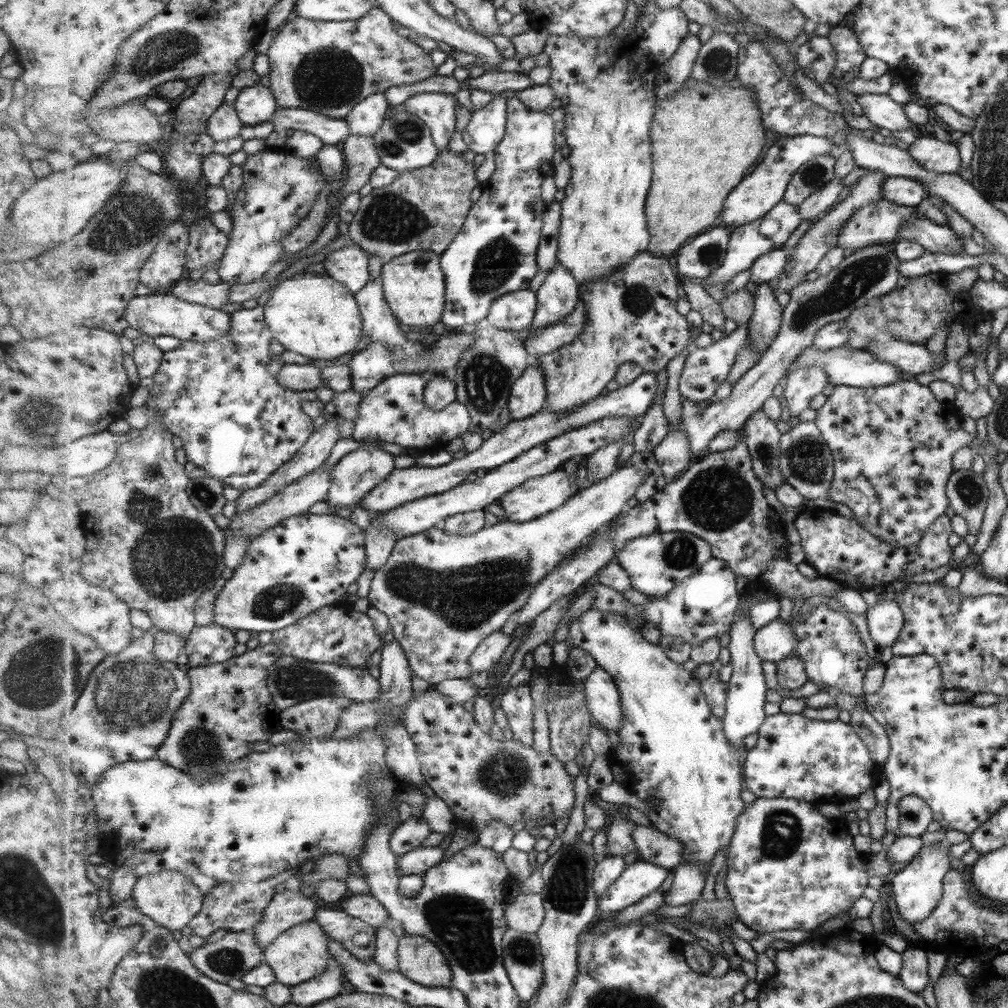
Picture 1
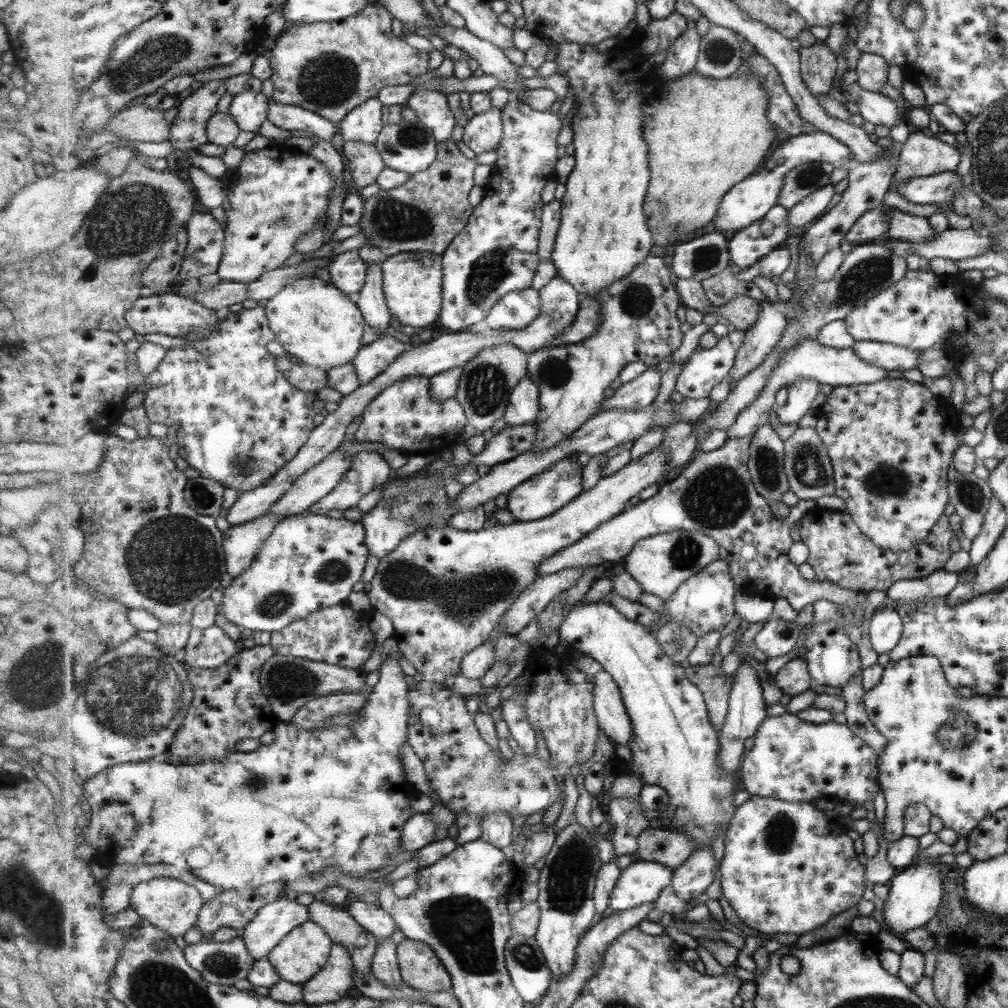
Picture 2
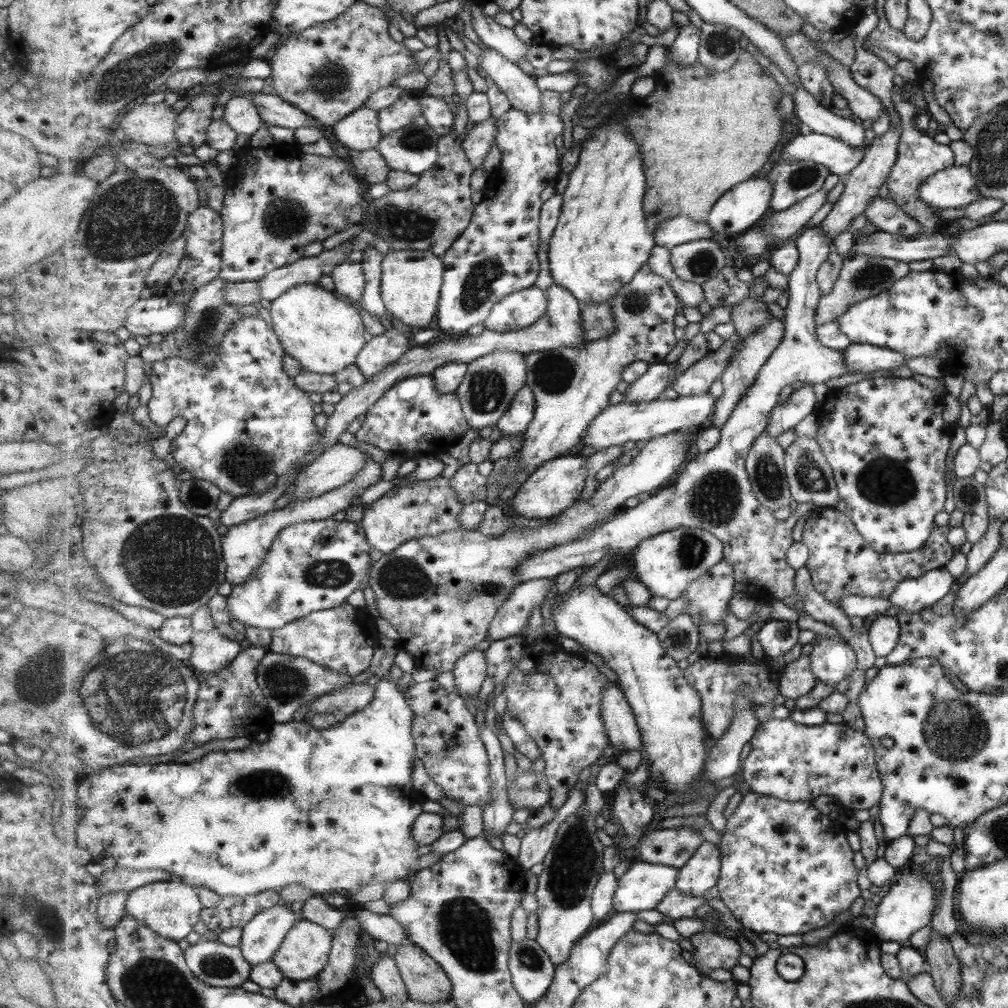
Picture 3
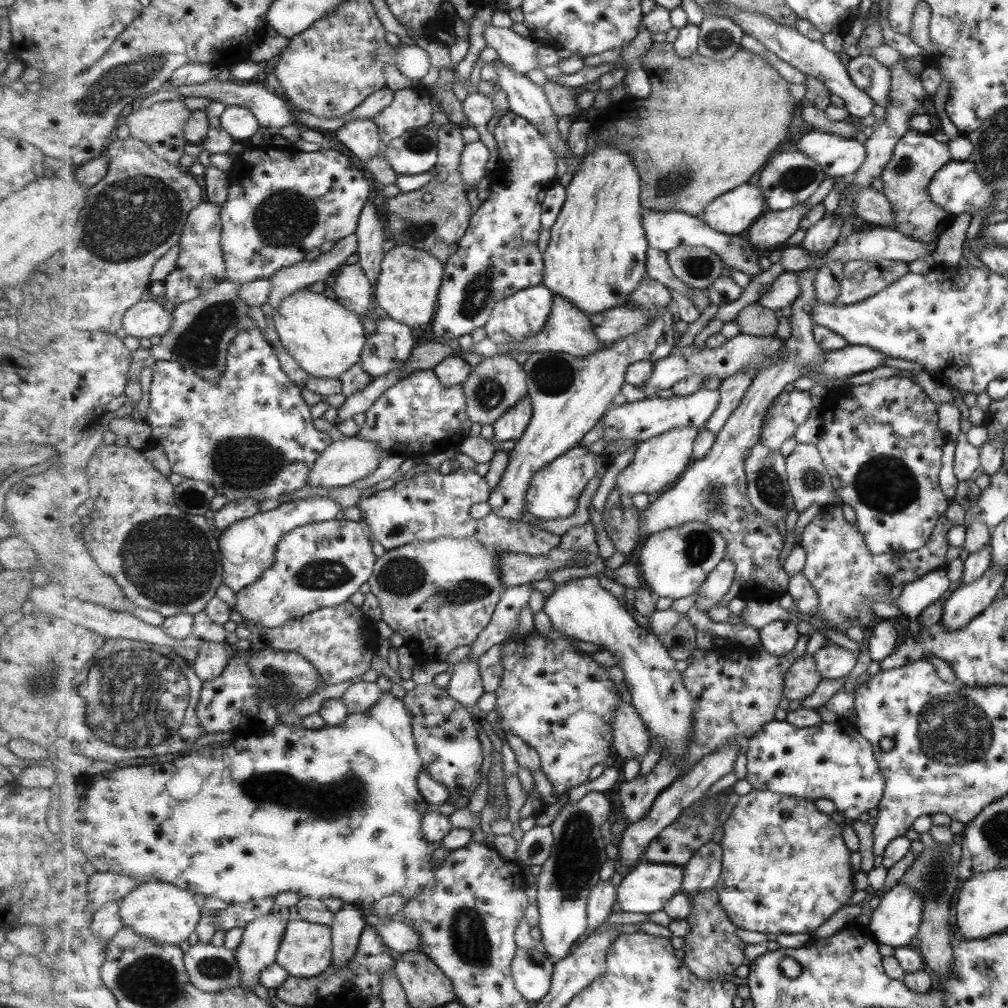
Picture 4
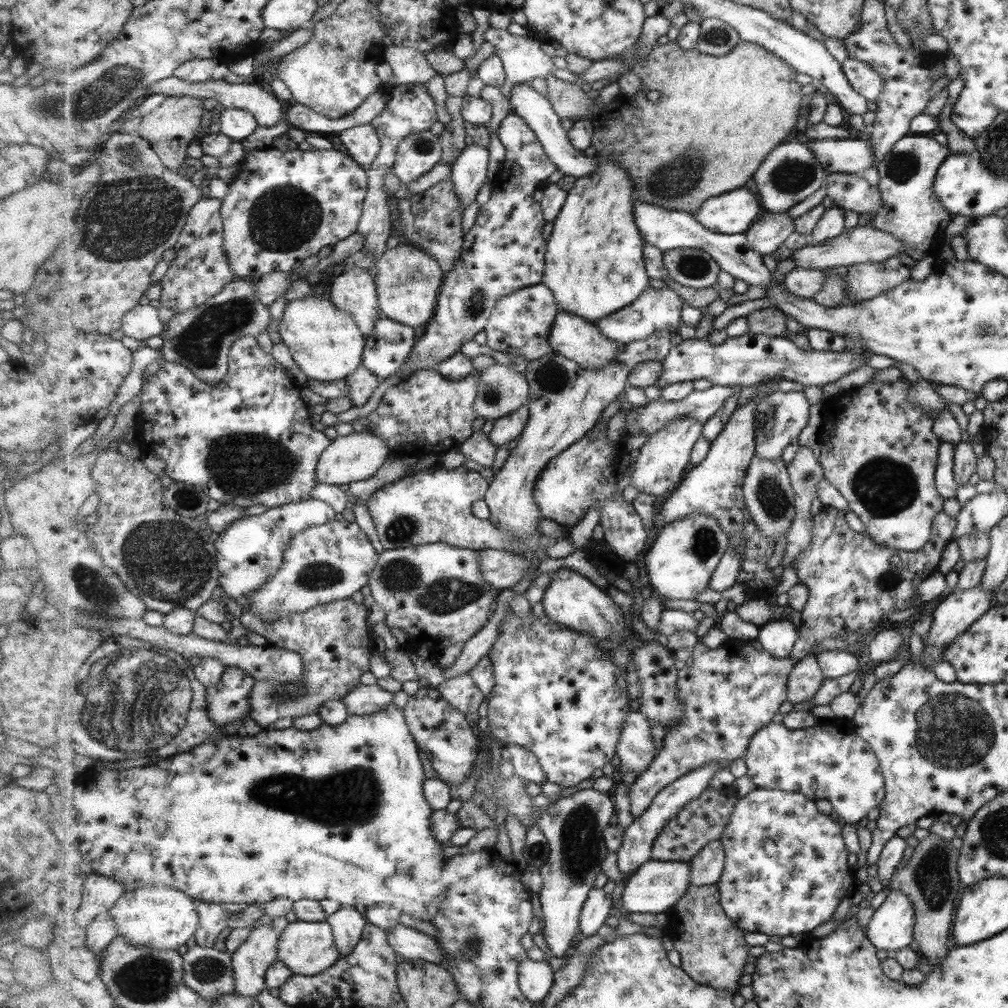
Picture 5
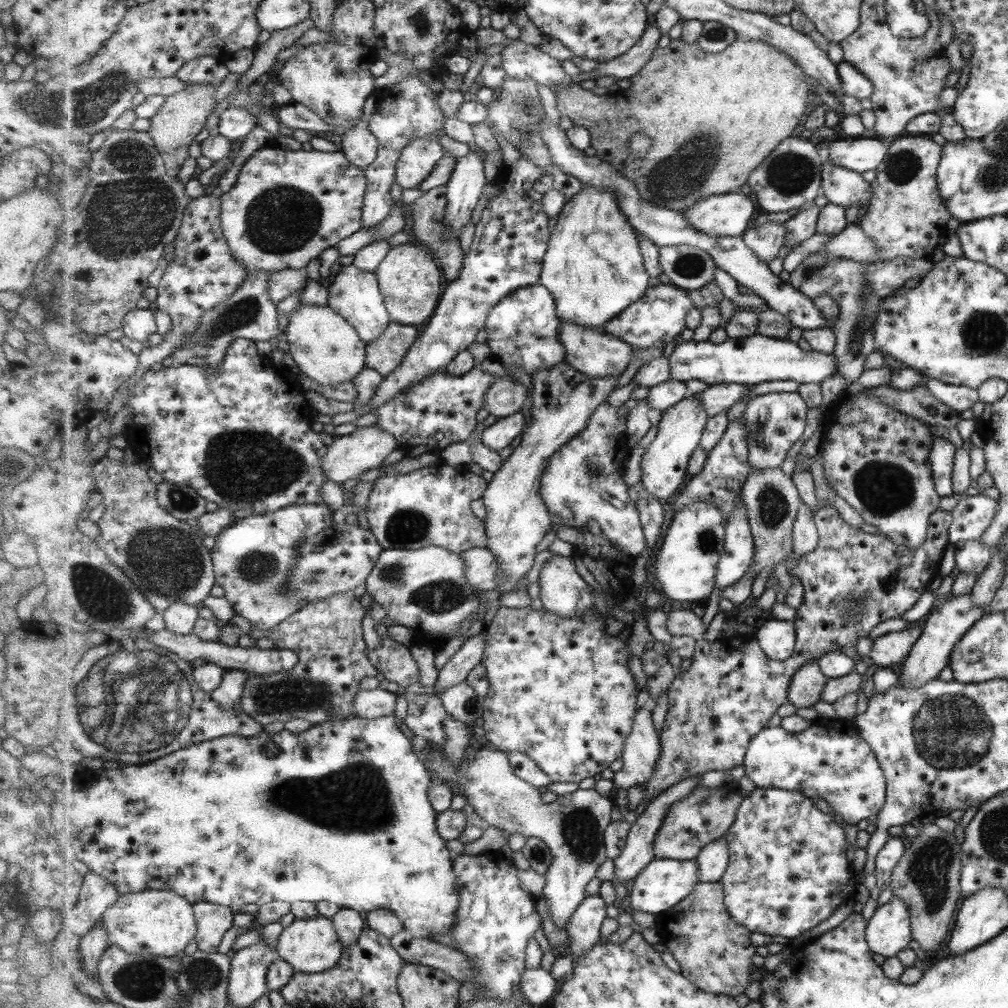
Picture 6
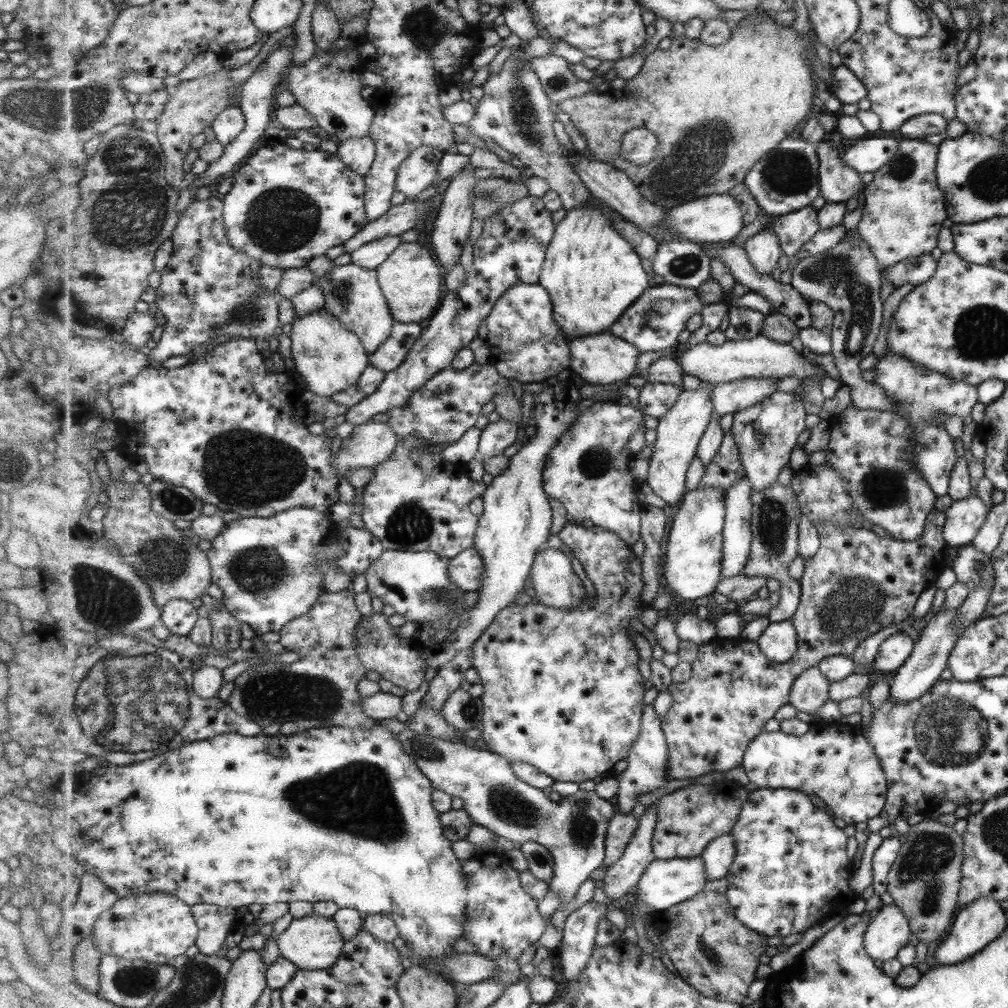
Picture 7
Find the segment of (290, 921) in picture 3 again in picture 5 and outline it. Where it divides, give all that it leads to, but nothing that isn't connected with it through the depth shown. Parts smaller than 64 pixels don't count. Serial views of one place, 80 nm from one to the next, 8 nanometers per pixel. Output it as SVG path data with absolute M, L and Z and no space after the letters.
M270 925L252 929L249 940L233 953L237 995L256 999L266 986L267 971L278 961L280 934Z

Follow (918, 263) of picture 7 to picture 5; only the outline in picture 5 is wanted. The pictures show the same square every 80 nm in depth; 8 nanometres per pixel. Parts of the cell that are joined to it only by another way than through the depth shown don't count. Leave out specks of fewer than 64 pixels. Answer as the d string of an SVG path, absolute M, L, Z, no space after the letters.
M897 253L878 263L847 267L847 300L863 302L879 293L889 292L895 285L910 278L909 272L915 263L910 256Z

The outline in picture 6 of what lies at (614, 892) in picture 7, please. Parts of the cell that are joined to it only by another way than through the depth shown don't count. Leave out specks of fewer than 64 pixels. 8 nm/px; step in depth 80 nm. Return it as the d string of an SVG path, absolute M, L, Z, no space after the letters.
M698 774L693 778L684 780L680 784L669 787L667 791L661 793L656 799L651 800L645 812L636 819L634 827L631 829L630 835L628 836L627 847L623 849L621 856L614 860L614 878L620 880L623 884L625 882L631 882L631 880L634 881L643 872L643 869L656 859L654 842L668 810L672 807L674 802L685 798L685 796L689 796L695 788L699 788L698 780L700 776L701 774Z

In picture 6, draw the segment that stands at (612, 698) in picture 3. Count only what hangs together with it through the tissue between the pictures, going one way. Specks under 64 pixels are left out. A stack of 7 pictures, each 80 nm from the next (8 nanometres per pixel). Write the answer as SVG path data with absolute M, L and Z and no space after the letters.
M650 703L643 706L635 717L631 736L627 739L623 751L622 769L611 779L614 789L645 787L656 771L662 754L661 731L657 732L653 724L653 712Z

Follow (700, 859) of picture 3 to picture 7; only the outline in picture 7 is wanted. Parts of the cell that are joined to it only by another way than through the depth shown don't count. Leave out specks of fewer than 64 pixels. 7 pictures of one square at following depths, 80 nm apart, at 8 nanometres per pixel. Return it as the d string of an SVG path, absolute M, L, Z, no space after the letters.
M731 833L714 838L702 854L710 880L726 878L737 856L738 846Z

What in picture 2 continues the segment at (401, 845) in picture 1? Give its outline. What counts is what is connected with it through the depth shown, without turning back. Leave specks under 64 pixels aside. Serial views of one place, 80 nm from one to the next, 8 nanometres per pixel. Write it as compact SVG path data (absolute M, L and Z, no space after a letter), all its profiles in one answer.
M415 813L403 828L402 847L411 855L415 854L435 840L437 828L438 824L435 822L433 813Z

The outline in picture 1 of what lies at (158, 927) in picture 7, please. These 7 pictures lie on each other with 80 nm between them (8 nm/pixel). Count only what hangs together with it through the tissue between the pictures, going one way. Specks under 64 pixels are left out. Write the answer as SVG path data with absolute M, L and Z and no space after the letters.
M164 870L139 878L132 897L136 900L139 910L152 918L157 925L169 930L183 930L185 926L190 926L190 922L199 913L202 913L206 896L182 872Z

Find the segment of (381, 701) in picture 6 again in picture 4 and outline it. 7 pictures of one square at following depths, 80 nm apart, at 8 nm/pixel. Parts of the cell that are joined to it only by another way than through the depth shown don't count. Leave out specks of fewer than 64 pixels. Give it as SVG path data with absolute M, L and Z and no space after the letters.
M361 680L348 687L341 700L347 706L348 714L357 715L371 710L383 697L384 691L379 684Z

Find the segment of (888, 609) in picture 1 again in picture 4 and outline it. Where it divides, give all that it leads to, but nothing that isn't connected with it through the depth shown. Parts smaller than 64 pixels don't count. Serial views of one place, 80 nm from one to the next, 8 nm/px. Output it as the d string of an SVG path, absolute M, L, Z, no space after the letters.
M882 619L867 632L864 644L865 648L869 650L871 661L881 661L891 654L898 636L897 624Z

